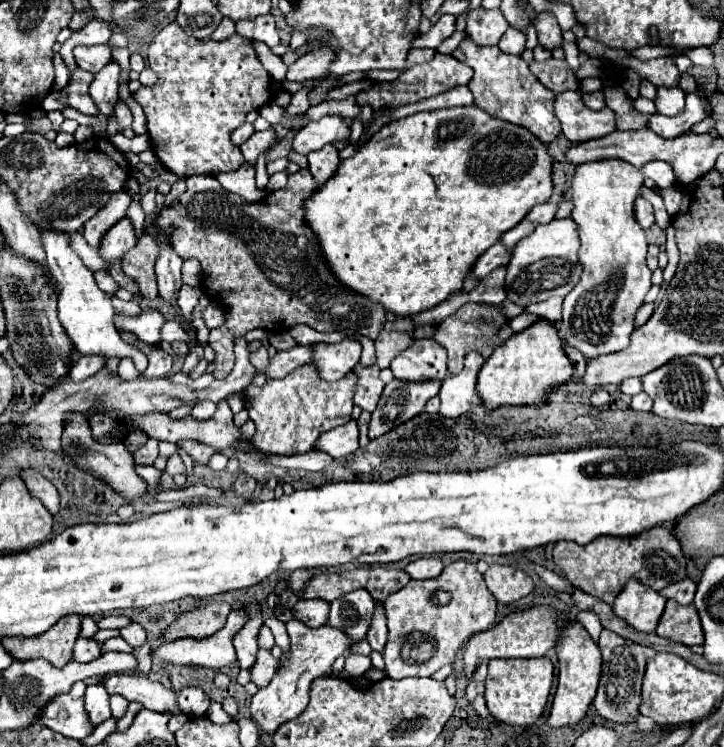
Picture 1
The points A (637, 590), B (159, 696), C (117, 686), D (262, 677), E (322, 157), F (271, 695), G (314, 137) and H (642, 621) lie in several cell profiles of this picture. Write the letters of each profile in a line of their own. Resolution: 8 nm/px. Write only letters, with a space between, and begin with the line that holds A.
A H
B C
D
E
F
G

